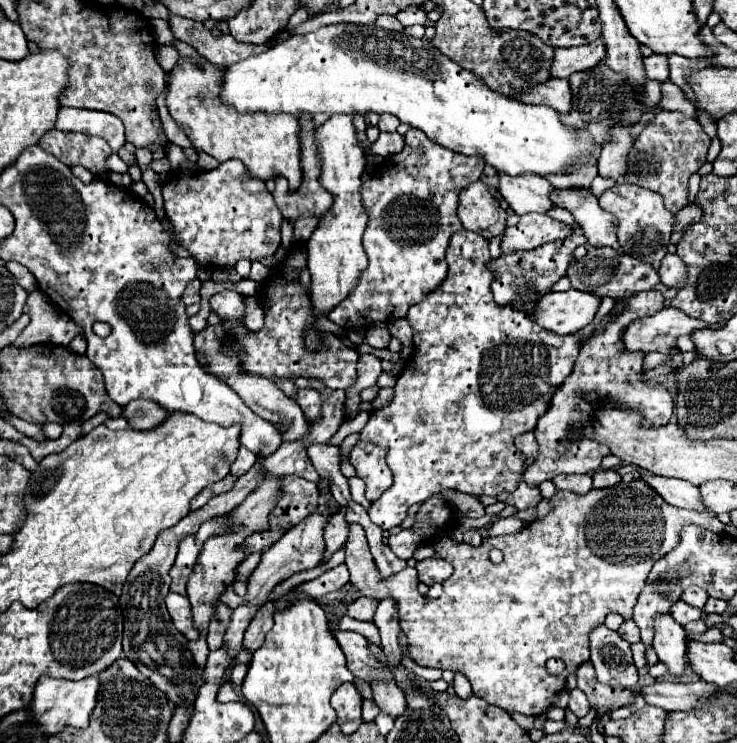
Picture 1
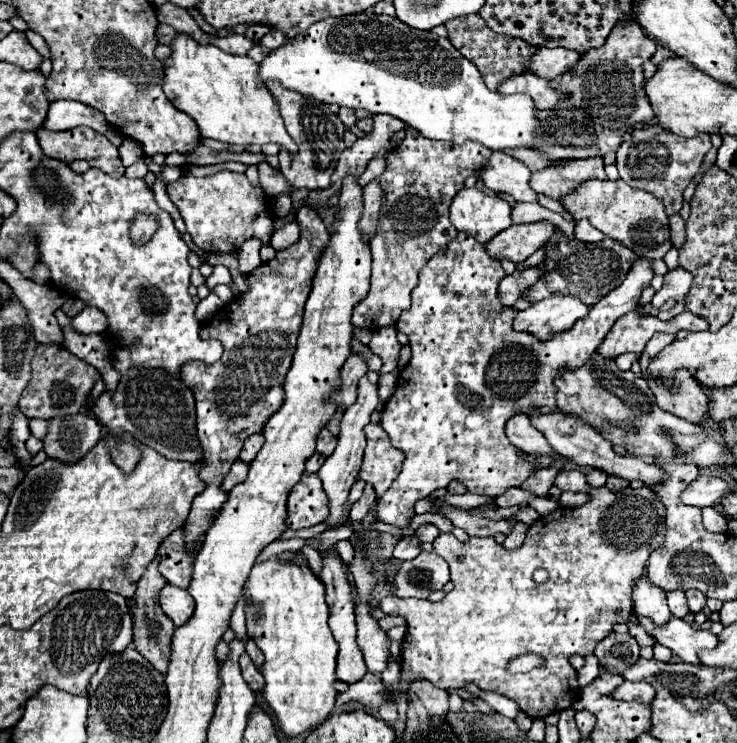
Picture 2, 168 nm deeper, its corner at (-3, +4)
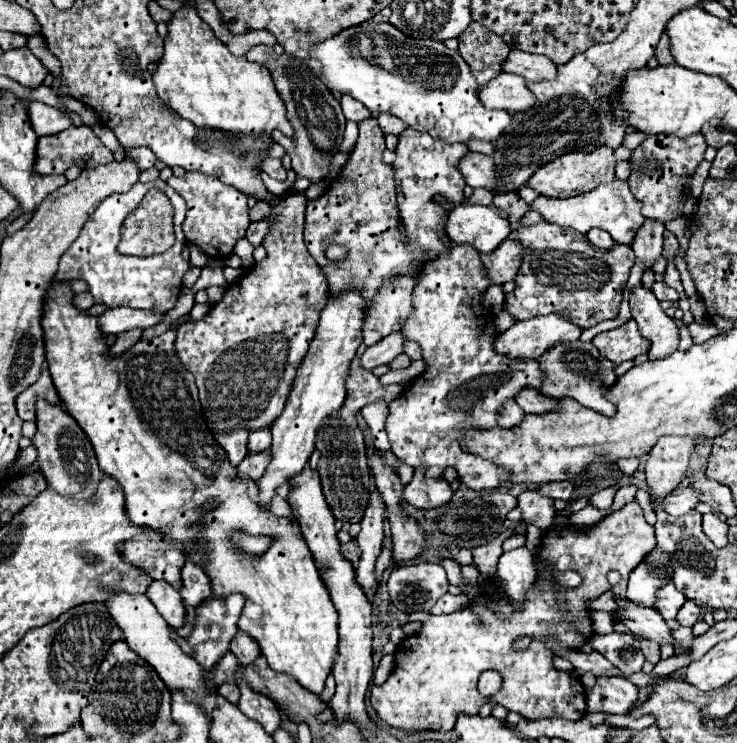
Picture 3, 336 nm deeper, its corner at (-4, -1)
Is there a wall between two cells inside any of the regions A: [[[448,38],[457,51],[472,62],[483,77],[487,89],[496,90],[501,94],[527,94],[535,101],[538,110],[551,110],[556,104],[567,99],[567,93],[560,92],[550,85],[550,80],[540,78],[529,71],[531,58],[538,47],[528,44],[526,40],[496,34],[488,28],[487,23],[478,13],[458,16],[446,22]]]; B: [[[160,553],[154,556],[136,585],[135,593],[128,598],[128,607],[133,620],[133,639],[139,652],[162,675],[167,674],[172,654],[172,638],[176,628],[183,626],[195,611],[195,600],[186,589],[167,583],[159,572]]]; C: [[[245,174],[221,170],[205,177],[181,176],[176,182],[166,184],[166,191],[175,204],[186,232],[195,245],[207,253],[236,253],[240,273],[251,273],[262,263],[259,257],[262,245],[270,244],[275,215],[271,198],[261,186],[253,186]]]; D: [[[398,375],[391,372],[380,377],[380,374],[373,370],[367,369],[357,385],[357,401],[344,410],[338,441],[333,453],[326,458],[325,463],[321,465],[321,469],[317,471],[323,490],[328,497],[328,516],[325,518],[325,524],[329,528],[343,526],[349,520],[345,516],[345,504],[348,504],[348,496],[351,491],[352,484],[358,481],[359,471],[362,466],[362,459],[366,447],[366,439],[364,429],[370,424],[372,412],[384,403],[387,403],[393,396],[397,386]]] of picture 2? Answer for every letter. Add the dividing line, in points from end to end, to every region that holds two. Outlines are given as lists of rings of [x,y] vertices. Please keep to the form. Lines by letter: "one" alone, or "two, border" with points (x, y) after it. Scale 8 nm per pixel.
A: two, border (528, 71), (510, 77), (501, 83), (496, 88), (497, 90)
B: two, border (168, 583), (158, 594), (158, 604), (176, 627)
C: two, border (262, 244), (255, 237), (251, 237), (238, 248), (236, 253)
D: two, border (380, 377), (377, 383), (377, 394), (382, 404)

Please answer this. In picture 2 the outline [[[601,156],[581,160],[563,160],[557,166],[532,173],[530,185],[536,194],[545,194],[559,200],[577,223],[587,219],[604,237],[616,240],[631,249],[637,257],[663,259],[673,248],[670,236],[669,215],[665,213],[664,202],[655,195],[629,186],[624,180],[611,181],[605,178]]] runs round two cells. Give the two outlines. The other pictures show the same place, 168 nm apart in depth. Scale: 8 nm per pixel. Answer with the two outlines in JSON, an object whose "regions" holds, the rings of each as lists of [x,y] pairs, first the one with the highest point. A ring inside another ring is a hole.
{"regions":[[[[601,156],[581,160],[563,160],[557,166],[532,173],[530,185],[536,194],[545,194],[553,200],[563,200],[567,194],[578,190],[588,180],[606,177]]],[[[606,178],[588,180],[578,190],[560,200],[577,223],[587,219],[604,237],[616,240],[631,249],[637,257],[663,259],[673,248],[670,236],[669,215],[665,213],[664,202],[655,195],[629,186],[624,180],[611,181]]]]}

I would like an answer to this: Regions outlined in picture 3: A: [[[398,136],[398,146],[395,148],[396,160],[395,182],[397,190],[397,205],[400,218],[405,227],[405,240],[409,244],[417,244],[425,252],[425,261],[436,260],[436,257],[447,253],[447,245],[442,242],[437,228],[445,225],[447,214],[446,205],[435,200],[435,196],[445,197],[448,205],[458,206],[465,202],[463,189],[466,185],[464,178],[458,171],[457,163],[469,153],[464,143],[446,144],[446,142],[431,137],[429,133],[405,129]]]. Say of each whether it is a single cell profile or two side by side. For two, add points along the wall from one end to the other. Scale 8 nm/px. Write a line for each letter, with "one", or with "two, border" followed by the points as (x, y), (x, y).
A: one

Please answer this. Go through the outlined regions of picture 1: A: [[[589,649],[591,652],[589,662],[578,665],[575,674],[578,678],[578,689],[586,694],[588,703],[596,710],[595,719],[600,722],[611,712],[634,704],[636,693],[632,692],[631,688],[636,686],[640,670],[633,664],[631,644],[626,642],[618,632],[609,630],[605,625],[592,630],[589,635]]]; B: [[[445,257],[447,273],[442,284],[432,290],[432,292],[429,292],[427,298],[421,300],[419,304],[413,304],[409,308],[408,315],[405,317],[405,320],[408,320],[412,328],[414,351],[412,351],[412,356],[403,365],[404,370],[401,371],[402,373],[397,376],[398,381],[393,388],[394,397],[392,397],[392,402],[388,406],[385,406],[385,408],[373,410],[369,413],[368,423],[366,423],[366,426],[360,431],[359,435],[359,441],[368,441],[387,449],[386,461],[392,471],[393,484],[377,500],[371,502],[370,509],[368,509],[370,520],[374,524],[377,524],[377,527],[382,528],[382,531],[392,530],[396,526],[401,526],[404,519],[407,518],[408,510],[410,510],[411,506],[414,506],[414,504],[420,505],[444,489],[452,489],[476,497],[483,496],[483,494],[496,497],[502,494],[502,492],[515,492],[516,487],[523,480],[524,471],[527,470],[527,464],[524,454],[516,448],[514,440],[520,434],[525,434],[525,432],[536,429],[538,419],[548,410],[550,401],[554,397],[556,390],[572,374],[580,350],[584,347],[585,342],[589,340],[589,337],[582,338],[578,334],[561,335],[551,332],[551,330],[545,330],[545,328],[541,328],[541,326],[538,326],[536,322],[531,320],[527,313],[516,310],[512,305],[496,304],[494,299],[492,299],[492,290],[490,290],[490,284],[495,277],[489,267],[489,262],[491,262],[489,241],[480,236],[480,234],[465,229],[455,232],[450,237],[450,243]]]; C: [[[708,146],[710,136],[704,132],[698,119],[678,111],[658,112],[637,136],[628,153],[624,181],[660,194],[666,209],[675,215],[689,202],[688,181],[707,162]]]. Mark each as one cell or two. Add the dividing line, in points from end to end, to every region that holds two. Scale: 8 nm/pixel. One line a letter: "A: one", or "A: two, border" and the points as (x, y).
A: two, border (589, 660), (598, 680), (611, 685), (619, 684), (630, 689)
B: one
C: one

